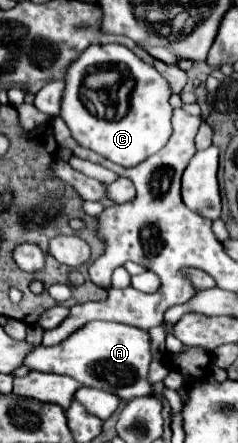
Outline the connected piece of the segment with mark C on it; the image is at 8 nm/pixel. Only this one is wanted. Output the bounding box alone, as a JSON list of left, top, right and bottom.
[61,45,173,167]

